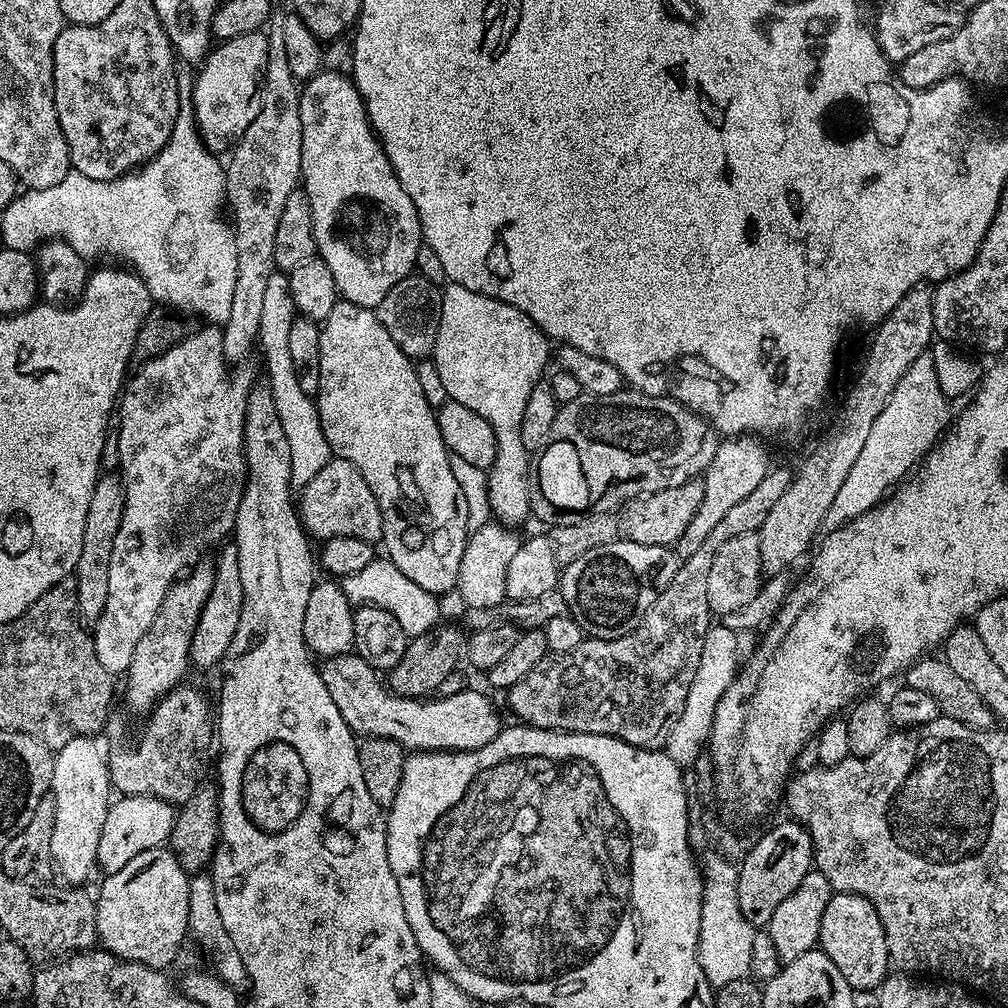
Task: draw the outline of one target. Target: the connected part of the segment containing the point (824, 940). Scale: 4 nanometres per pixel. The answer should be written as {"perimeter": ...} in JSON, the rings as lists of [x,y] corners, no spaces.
{"perimeter":[[[837,892],[830,902],[826,902],[818,948],[828,955],[834,966],[838,966],[842,978],[846,978],[848,985],[857,993],[879,989],[890,975],[890,957],[882,918],[878,918],[878,910],[874,910],[869,900],[853,892]]]}

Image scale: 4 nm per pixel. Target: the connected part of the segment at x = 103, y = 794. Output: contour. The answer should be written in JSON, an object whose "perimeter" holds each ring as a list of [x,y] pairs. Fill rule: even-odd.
{"perimeter":[[[79,736],[74,742],[66,742],[56,753],[52,762],[52,786],[54,798],[54,834],[50,834],[52,862],[61,881],[80,886],[92,872],[96,859],[101,855],[98,838],[102,838],[102,826],[110,807],[108,792],[108,758],[105,749],[100,749],[99,739]]]}

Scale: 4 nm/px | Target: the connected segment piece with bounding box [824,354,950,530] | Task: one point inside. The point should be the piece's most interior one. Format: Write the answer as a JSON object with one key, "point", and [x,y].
{"point":[916,417]}

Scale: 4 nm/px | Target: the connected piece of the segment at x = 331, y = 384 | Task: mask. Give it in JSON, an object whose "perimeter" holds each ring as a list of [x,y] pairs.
{"perimeter":[[[343,298],[337,299],[334,310],[330,310],[328,317],[322,321],[320,341],[322,342],[320,389],[314,399],[322,422],[322,434],[326,434],[326,442],[332,448],[333,457],[346,462],[354,462],[354,466],[358,466],[362,478],[366,478],[366,486],[370,486],[374,498],[378,498],[378,510],[382,510],[382,530],[384,531],[382,547],[388,551],[385,552],[387,559],[391,560],[394,566],[398,566],[398,570],[402,570],[402,574],[406,574],[406,578],[410,578],[412,582],[418,582],[418,586],[422,586],[422,590],[433,594],[448,591],[451,593],[456,587],[458,566],[462,562],[464,547],[470,535],[466,498],[462,495],[458,481],[454,479],[454,470],[450,470],[450,453],[442,442],[442,434],[438,430],[434,408],[429,402],[426,402],[426,397],[422,394],[415,363],[406,354],[402,354],[402,350],[398,350],[398,342],[394,342],[390,338],[386,326],[382,326],[382,322],[376,317],[373,309],[363,308]]]}

